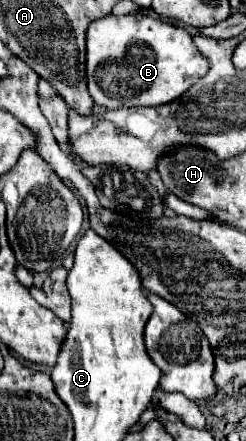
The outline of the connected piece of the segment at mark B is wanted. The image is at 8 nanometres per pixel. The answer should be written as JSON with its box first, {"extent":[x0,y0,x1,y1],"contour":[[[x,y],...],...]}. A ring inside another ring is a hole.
{"extent":[87,16,207,110],"contour":[[[105,16],[95,20],[87,32],[87,86],[95,104],[109,110],[123,106],[161,106],[181,96],[207,72],[207,60],[199,54],[187,30],[151,16]]]}

